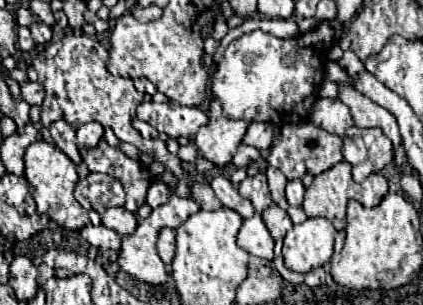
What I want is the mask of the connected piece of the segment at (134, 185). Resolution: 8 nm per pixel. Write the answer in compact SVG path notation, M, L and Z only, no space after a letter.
M106 140L96 150L82 150L82 160L90 172L104 172L122 182L126 192L124 208L128 212L136 212L146 202L146 192L154 176L142 162L130 160L118 148L110 148Z

